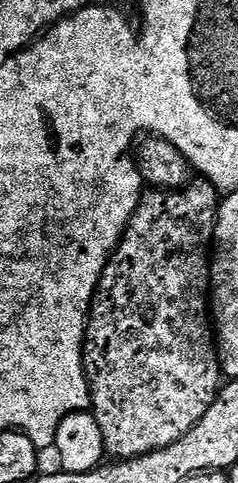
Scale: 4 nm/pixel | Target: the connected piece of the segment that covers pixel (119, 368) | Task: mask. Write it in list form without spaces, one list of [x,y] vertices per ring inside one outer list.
[[[189,183],[183,189],[152,189],[141,196],[138,207],[128,224],[128,229],[124,232],[124,238],[120,240],[118,247],[113,251],[111,259],[102,271],[102,279],[96,288],[96,298],[92,300],[88,332],[84,339],[84,373],[88,377],[90,412],[100,425],[104,448],[107,456],[112,459],[128,461],[131,457],[141,457],[150,451],[170,447],[170,443],[178,443],[178,439],[182,439],[182,435],[186,435],[202,420],[206,411],[210,411],[222,385],[220,354],[216,352],[214,322],[210,312],[210,294],[212,292],[210,258],[214,248],[216,214],[220,211],[221,198],[218,196],[216,186],[207,183],[199,184]]]

